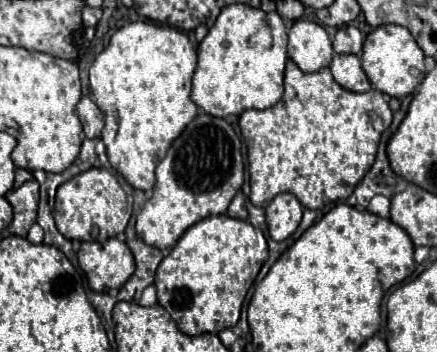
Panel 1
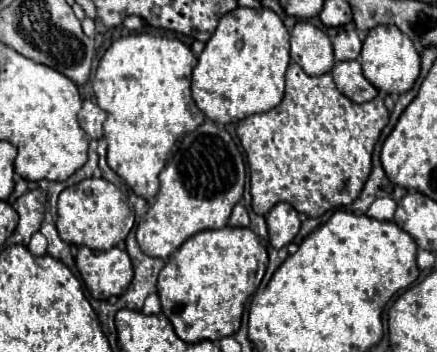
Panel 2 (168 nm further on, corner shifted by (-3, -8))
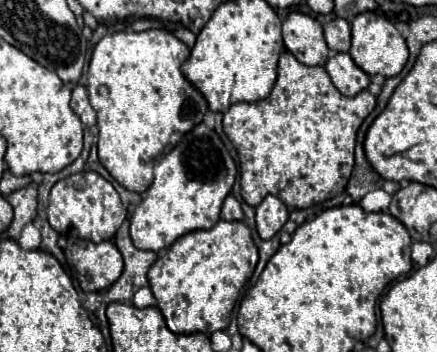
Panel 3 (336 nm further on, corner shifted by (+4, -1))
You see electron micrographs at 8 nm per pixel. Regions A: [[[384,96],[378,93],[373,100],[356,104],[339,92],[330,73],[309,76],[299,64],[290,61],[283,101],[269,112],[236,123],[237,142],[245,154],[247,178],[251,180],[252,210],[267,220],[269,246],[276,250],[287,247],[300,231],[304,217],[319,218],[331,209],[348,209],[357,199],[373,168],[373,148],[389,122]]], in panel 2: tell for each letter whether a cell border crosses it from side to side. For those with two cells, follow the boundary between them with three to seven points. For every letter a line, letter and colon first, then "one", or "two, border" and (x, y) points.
A: two, border (265, 217), (281, 201), (289, 203), (303, 217)

